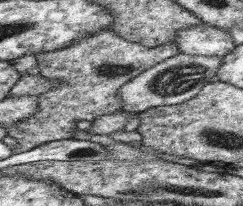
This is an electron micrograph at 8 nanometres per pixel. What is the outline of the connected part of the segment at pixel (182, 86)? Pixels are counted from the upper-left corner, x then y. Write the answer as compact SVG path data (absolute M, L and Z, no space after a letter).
M178 53L176 56L154 64L146 71L132 77L119 89L120 109L122 112L138 113L148 109L148 107L176 105L176 103L191 100L192 97L197 95L203 85L211 82L211 78L218 71L220 62L221 57Z

